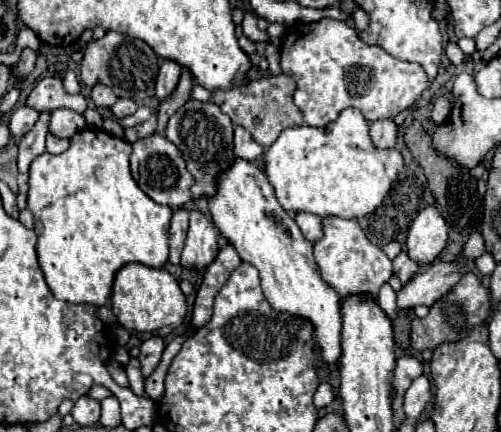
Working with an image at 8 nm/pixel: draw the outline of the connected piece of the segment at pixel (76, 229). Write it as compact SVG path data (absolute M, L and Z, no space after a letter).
M83 129L71 137L69 149L61 155L43 153L29 167L27 207L35 217L37 257L53 295L69 303L91 303L103 307L111 295L115 273L127 263L143 263L161 269L169 259L171 207L155 203L135 183L129 169L131 143L121 141L103 129Z

